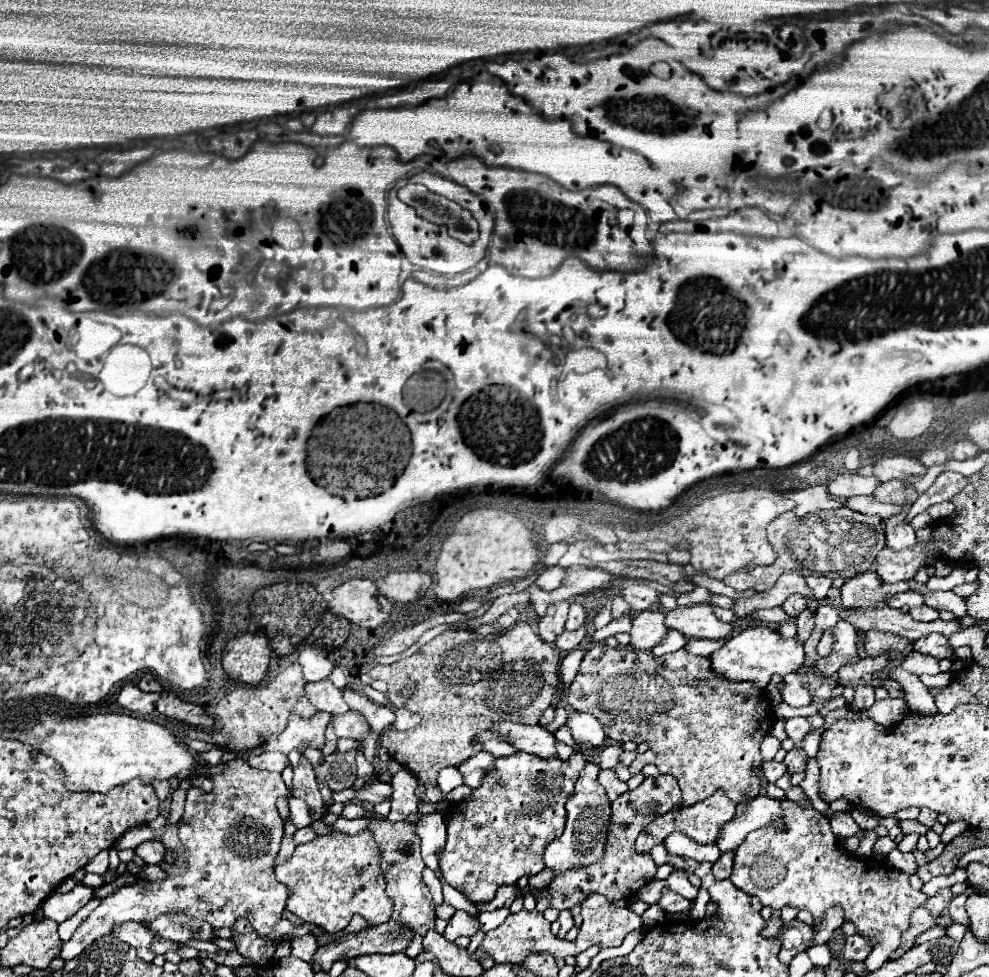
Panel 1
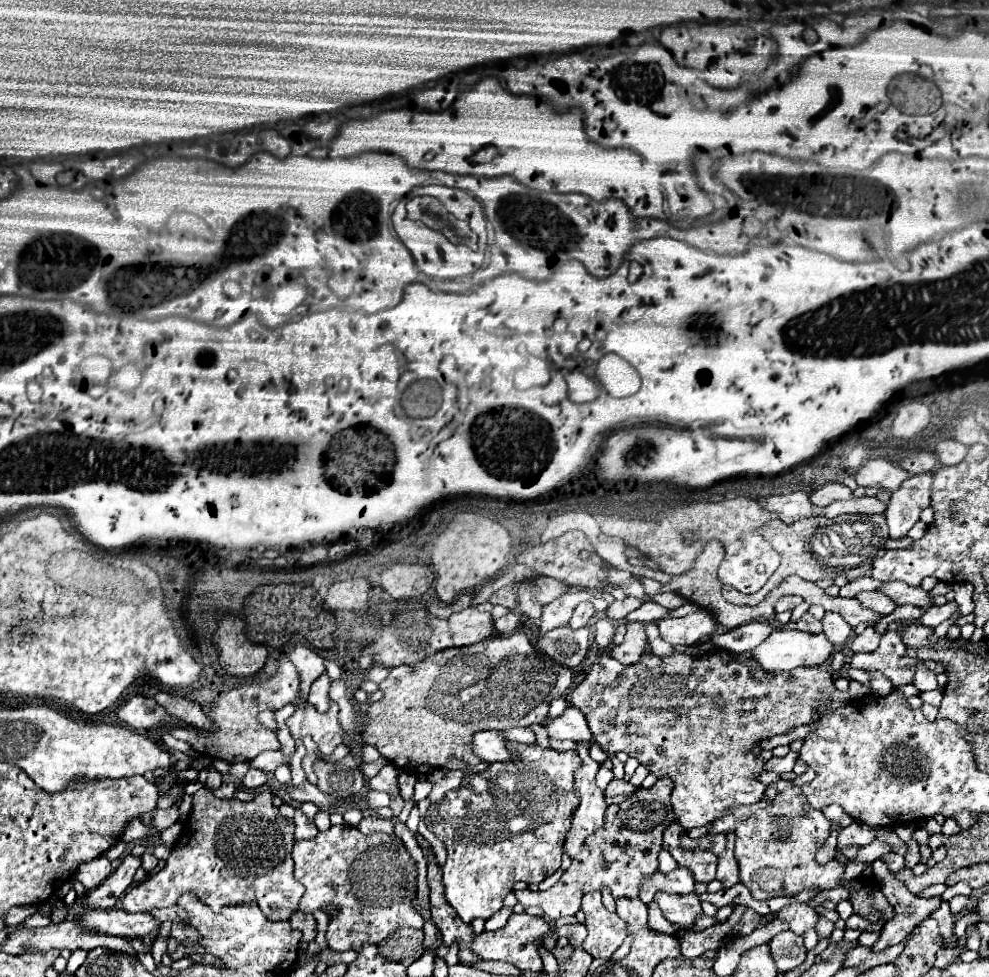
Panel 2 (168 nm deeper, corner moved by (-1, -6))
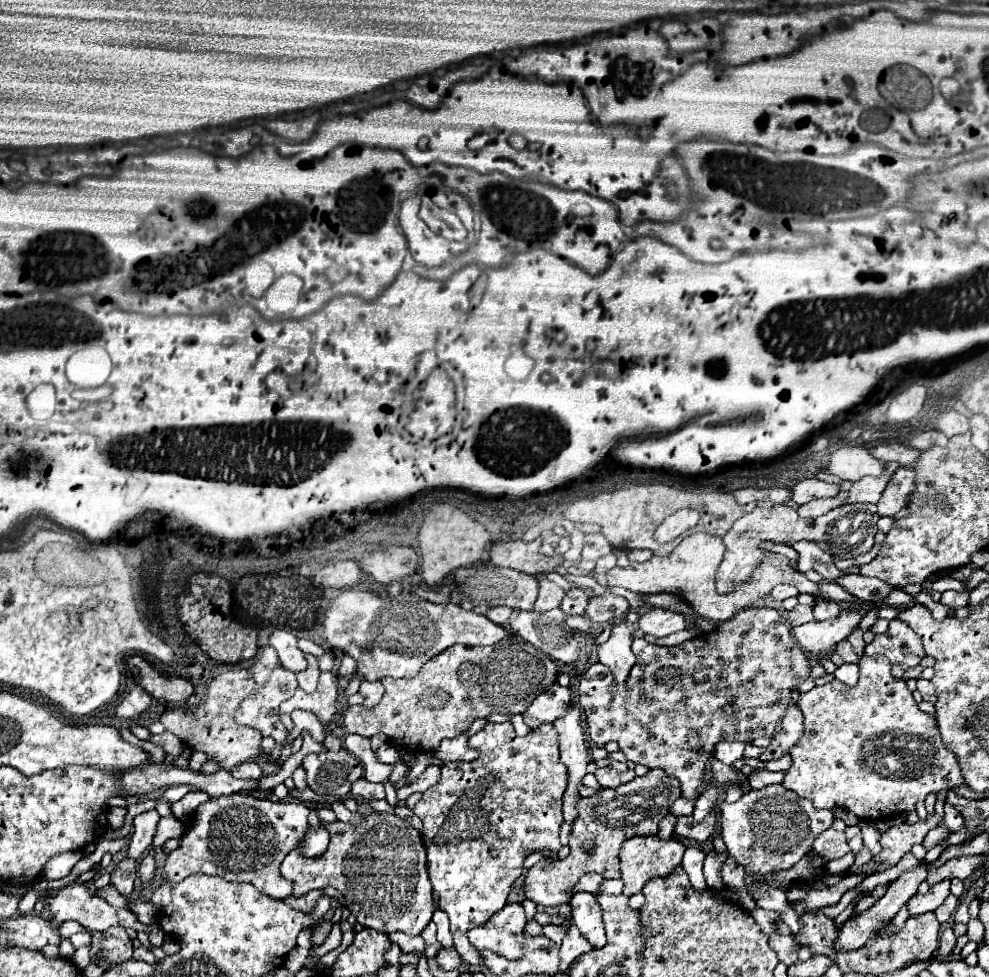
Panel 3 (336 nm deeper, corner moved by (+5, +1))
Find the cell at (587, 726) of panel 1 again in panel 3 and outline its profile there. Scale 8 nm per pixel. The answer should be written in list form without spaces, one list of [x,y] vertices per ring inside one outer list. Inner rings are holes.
[[[553,684],[549,686],[549,690],[541,692],[521,714],[523,722],[529,728],[539,728],[545,722],[553,722],[557,718],[561,718],[567,710],[569,710],[569,702],[573,700],[571,690],[567,686],[561,684]]]

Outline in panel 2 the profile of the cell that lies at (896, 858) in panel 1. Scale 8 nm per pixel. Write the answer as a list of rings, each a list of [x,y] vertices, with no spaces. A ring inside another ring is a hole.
[[[887,853],[887,855],[883,855],[883,861],[887,863],[887,867],[889,867],[893,873],[905,869],[905,859],[903,859],[901,855],[897,855],[897,853]]]

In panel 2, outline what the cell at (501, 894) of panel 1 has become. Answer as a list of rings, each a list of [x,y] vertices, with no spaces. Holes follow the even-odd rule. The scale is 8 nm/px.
[[[665,777],[651,789],[637,789],[633,797],[621,805],[609,805],[603,829],[587,837],[583,851],[573,859],[561,879],[547,891],[515,891],[519,903],[523,907],[541,907],[547,919],[557,921],[559,917],[575,915],[583,895],[589,891],[603,891],[607,887],[615,899],[639,897],[639,885],[643,885],[643,881],[657,871],[657,853],[663,845],[663,831],[673,823],[669,803],[671,789],[673,781]]]

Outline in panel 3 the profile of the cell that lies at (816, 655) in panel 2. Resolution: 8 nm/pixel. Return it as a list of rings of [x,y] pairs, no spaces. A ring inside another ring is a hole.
[[[843,610],[833,620],[823,622],[813,620],[793,628],[793,636],[801,644],[801,648],[819,654],[823,650],[831,650],[835,644],[845,640],[853,632],[853,628],[857,628],[859,620],[861,620],[859,610]]]

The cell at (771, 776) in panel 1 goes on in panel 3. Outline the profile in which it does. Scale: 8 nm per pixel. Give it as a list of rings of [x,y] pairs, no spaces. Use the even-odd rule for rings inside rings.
[[[791,702],[789,710],[785,712],[785,718],[781,720],[781,726],[777,728],[777,734],[773,734],[771,744],[767,748],[763,748],[759,758],[763,762],[767,762],[767,760],[787,754],[789,748],[797,742],[797,738],[801,738],[801,734],[803,734],[803,714],[801,714],[797,702]]]

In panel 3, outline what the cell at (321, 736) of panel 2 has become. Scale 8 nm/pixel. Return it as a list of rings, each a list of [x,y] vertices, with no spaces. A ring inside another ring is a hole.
[[[321,672],[317,690],[307,694],[301,688],[293,694],[293,698],[285,700],[281,704],[283,714],[291,714],[295,708],[299,710],[309,710],[319,716],[319,720],[327,726],[335,714],[335,704],[337,704],[337,676],[331,672]]]

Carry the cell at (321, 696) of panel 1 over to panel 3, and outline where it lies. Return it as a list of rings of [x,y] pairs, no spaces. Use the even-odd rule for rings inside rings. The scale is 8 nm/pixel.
[[[307,654],[305,658],[307,658],[309,666],[307,666],[307,670],[303,670],[303,672],[297,674],[297,680],[299,680],[299,688],[303,688],[305,692],[313,692],[317,688],[317,680],[319,680],[321,670],[317,666],[317,658],[315,656]]]

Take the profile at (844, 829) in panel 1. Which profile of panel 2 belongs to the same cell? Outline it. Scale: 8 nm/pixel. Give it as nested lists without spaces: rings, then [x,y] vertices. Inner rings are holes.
[[[875,859],[875,863],[871,863],[871,869],[875,879],[881,881],[885,897],[891,899],[891,903],[895,905],[895,917],[883,925],[883,929],[879,931],[879,941],[871,947],[875,953],[879,953],[903,941],[913,931],[913,927],[917,927],[941,905],[943,899],[941,897],[921,899],[909,893],[909,889],[895,877],[895,873],[885,865],[883,859]]]

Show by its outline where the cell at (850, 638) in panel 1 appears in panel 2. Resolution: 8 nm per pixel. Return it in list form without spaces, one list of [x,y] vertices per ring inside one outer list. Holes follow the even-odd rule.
[[[825,613],[825,617],[823,617],[821,623],[823,623],[825,637],[835,645],[835,649],[845,647],[847,639],[853,633],[853,627],[841,615],[837,615],[837,613]]]

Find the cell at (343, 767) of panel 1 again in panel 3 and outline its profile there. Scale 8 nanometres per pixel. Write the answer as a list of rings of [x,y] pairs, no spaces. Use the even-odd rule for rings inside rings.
[[[347,750],[309,754],[303,758],[303,768],[307,772],[307,786],[321,796],[345,796],[349,794],[351,784],[363,776],[363,764]]]

